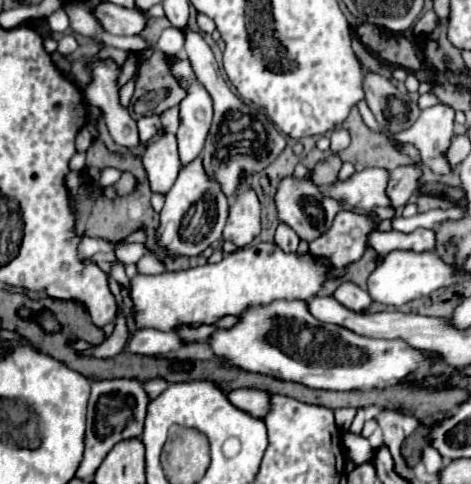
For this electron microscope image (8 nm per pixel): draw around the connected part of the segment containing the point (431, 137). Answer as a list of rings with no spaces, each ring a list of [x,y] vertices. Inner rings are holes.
[[[436,104],[422,110],[420,118],[406,130],[394,134],[394,140],[414,144],[420,150],[420,160],[424,166],[436,174],[448,174],[450,166],[442,158],[450,138],[454,134],[454,108],[446,104]]]

